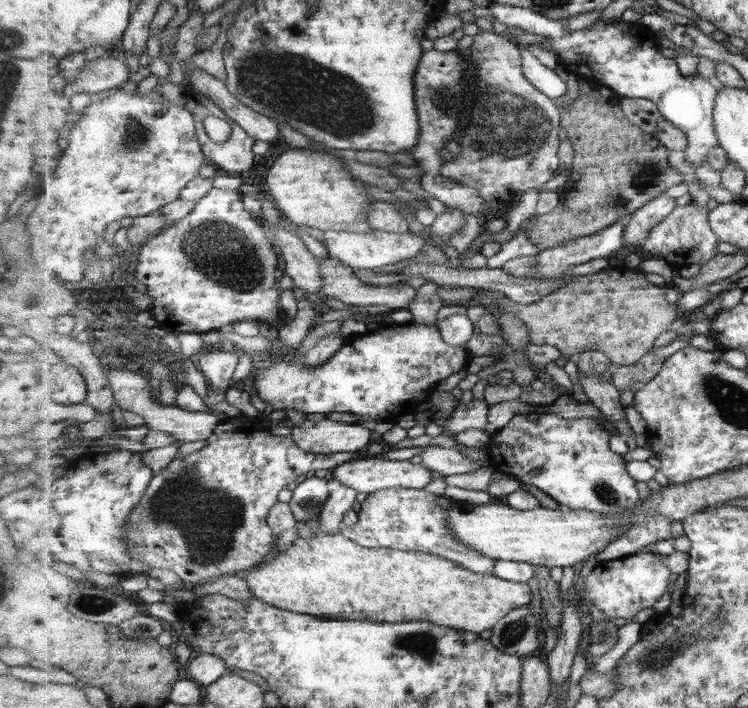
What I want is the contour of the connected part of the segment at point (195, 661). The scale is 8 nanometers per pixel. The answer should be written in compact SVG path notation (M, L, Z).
M194 652L187 664L188 678L198 682L203 688L228 673L225 659L215 654Z

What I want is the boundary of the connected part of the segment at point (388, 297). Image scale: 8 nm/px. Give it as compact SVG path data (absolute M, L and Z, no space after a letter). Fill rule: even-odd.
M325 258L324 260L318 260L318 262L321 264L321 278L323 278L321 297L324 298L334 298L347 305L356 305L357 307L383 305L387 306L391 312L397 309L408 309L410 301L419 293L417 288L406 284L405 281L399 281L391 286L374 286L362 282L353 271L353 268L336 259Z

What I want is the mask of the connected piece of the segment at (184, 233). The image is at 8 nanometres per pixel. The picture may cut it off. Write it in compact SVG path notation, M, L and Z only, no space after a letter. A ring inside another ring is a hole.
M213 187L179 224L165 227L157 236L136 248L138 263L133 277L147 286L148 295L153 298L150 312L157 320L157 327L174 333L201 333L218 332L227 324L245 320L276 329L286 323L285 315L279 309L279 256L273 248L267 226L245 210L242 198L239 191Z

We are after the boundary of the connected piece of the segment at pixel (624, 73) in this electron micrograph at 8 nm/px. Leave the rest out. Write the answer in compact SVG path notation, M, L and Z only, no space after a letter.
M492 2L488 7L501 24L545 37L540 46L555 54L576 80L595 87L608 87L617 97L647 98L656 102L663 117L687 133L689 146L685 148L685 160L692 163L693 168L708 162L709 150L719 145L714 111L721 90L714 80L699 74L684 75L675 59L659 52L659 35L645 26L644 21L631 24L621 18L599 19L589 27L570 32L566 20L553 20L530 9Z

